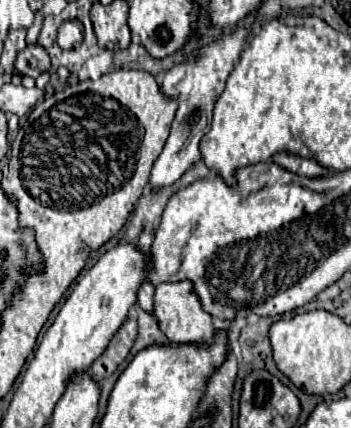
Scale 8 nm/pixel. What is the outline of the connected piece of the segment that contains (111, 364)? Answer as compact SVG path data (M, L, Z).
M127 319L119 327L119 331L113 335L107 349L101 353L101 357L97 361L93 361L93 365L89 369L89 371L93 371L93 377L97 381L101 381L103 377L109 377L125 361L125 357L129 355L133 343L135 343L135 337L137 337L137 321Z

